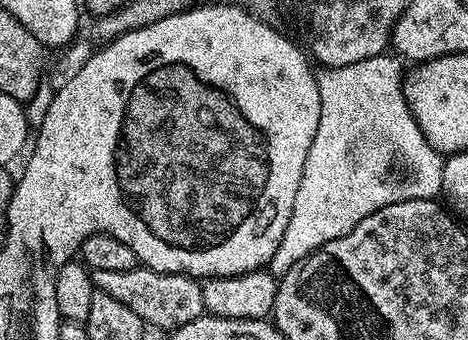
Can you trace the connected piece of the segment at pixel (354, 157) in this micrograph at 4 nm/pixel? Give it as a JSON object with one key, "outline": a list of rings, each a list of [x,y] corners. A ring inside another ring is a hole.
{"outline":[[[386,52],[346,66],[325,68],[317,74],[321,101],[319,128],[311,152],[307,152],[307,164],[303,164],[303,176],[299,180],[299,192],[295,192],[293,215],[287,224],[287,232],[283,232],[283,240],[279,240],[279,248],[275,248],[275,256],[268,264],[270,274],[280,276],[287,273],[320,246],[351,232],[364,218],[371,216],[371,212],[387,204],[402,202],[404,198],[436,199],[437,193],[442,193],[442,175],[433,174],[433,145],[423,136],[401,91],[401,65],[400,57]],[[396,158],[405,169],[402,178],[393,175]]]}

